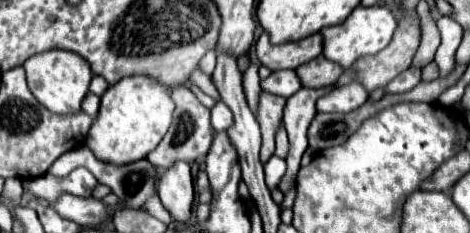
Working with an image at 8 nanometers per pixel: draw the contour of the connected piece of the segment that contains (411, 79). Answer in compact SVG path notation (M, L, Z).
M407 68L387 86L387 92L409 92L411 88L415 88L419 84L419 80L421 80L421 70L419 68Z

